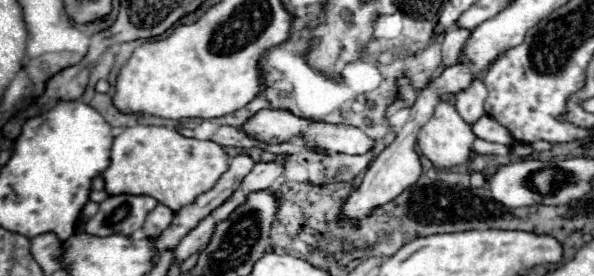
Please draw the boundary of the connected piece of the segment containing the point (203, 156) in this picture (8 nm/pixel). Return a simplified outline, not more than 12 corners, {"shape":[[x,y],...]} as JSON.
{"shape":[[136,124],[114,138],[108,196],[172,212],[226,170],[216,142]]}

